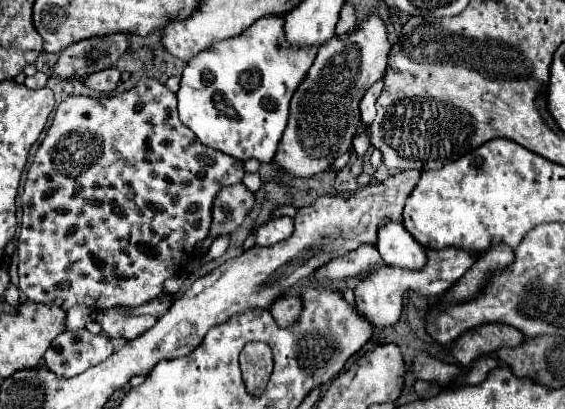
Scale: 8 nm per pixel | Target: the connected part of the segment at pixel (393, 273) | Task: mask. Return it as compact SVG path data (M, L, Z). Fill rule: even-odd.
M446 247L446 249L426 249L426 265L422 269L400 269L400 267L378 267L368 277L364 277L354 287L354 299L356 307L362 315L370 319L374 327L388 327L394 325L400 319L402 313L402 295L406 291L416 291L424 297L438 297L444 291L448 291L474 263L476 253L468 253L458 247Z

